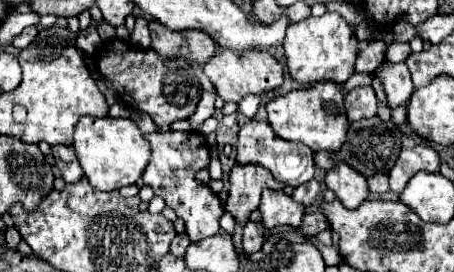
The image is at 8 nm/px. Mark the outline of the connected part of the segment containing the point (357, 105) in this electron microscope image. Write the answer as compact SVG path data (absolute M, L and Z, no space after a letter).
M361 87L359 91L351 91L345 95L345 109L349 121L369 119L377 115L377 97L373 87Z

